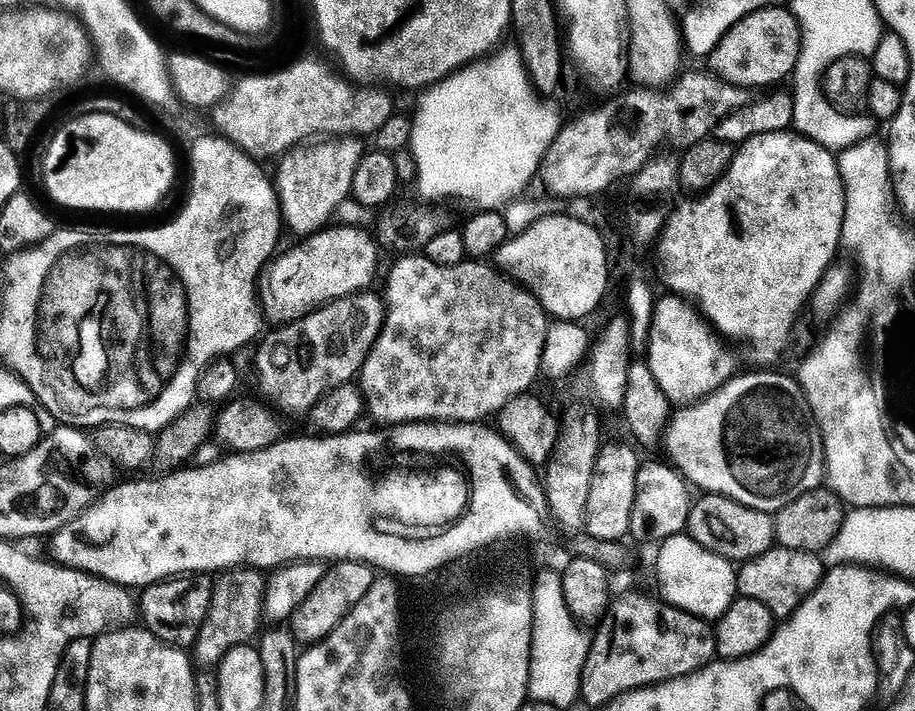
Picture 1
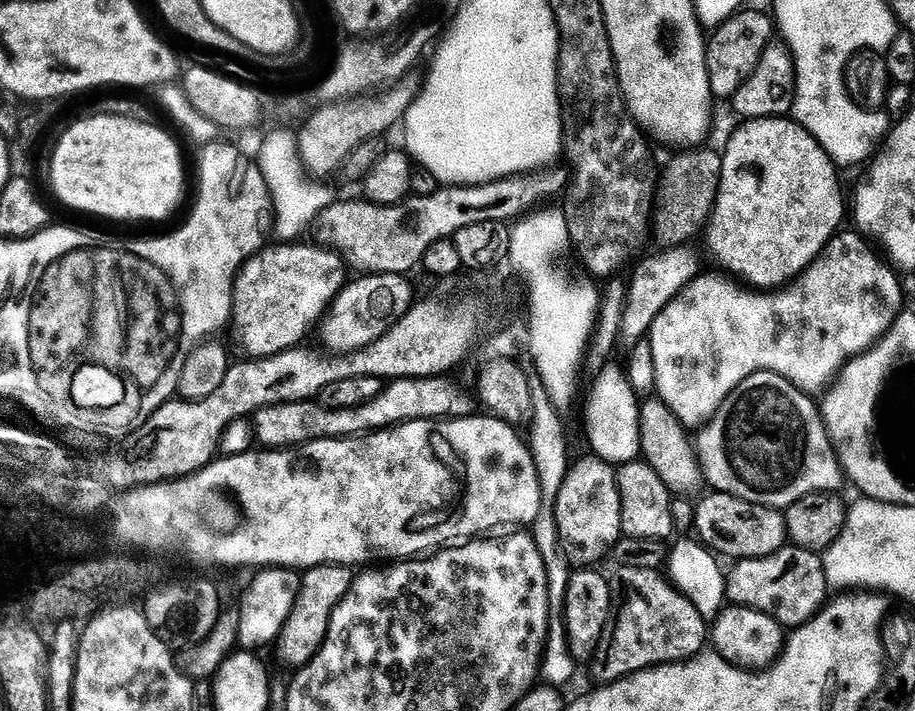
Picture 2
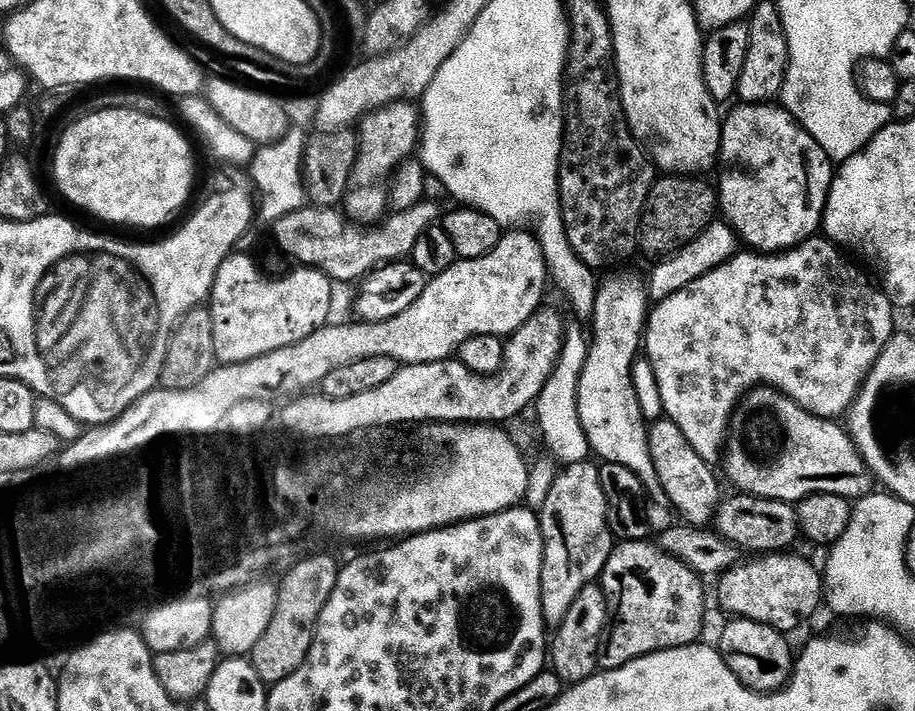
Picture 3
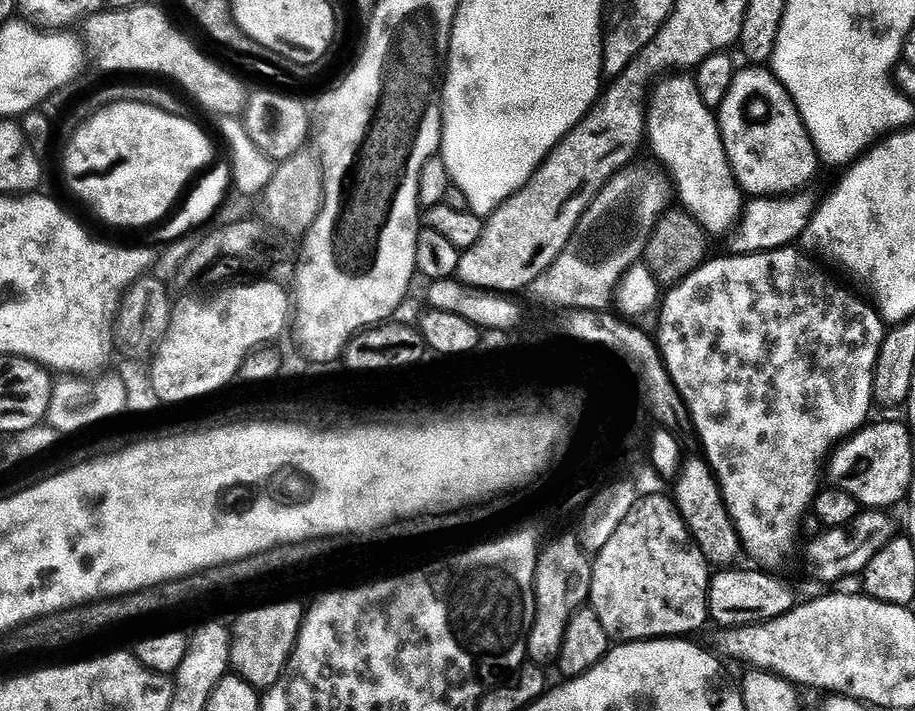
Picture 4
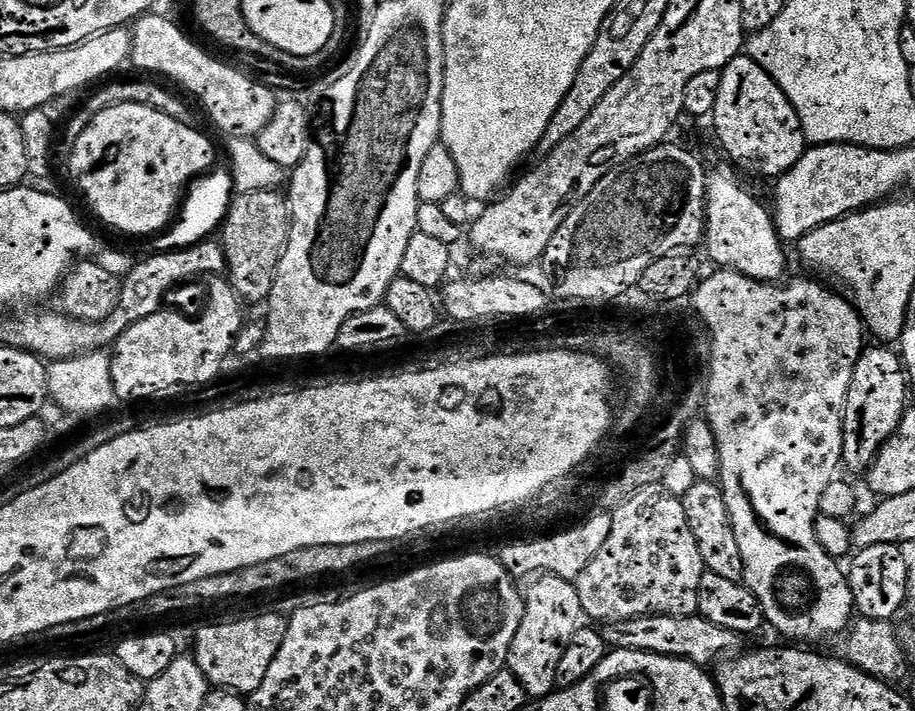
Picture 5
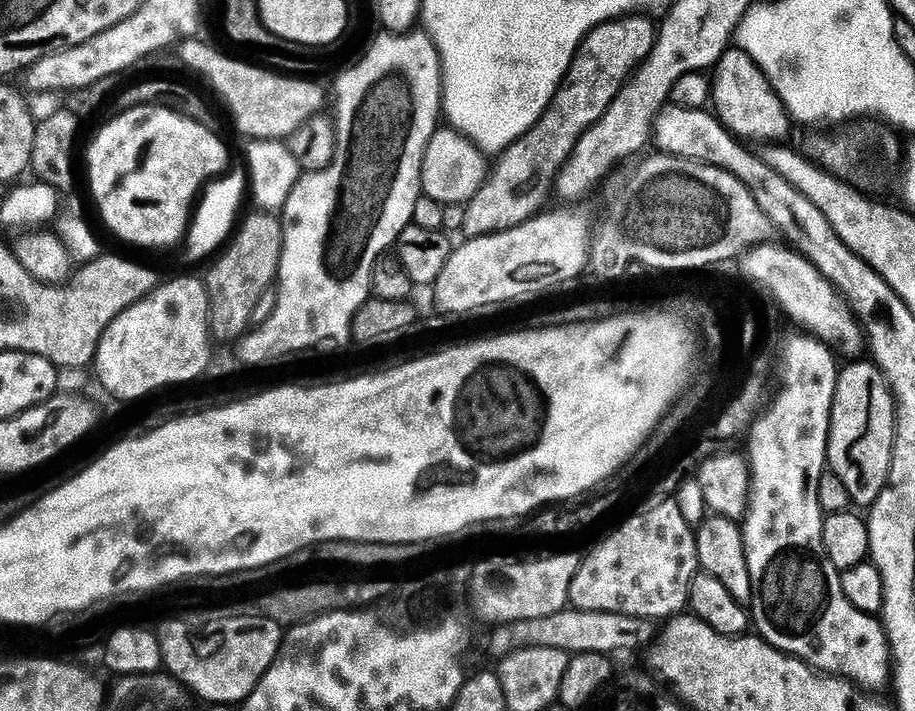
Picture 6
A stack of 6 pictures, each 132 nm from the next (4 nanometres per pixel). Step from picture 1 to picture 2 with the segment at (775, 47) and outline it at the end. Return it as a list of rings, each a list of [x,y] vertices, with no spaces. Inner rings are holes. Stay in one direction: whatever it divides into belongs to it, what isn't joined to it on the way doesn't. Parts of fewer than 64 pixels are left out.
[[[741,10],[729,20],[725,20],[719,28],[707,37],[704,53],[706,54],[706,70],[708,81],[712,87],[713,97],[730,98],[754,74],[760,59],[773,43],[774,20],[764,12],[748,12]]]

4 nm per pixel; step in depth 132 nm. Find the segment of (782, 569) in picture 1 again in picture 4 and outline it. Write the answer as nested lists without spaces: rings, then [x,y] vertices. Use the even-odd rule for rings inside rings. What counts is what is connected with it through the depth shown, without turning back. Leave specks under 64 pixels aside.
[[[732,566],[711,577],[708,581],[708,614],[711,623],[721,624],[724,630],[741,628],[751,624],[761,624],[767,620],[778,618],[796,607],[798,597],[792,588],[779,575],[769,574],[761,570],[749,570]]]

